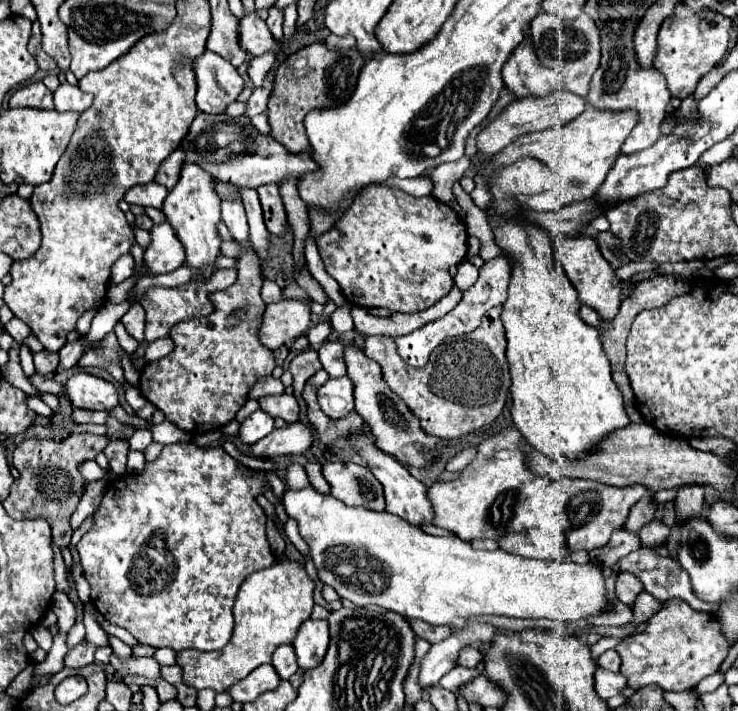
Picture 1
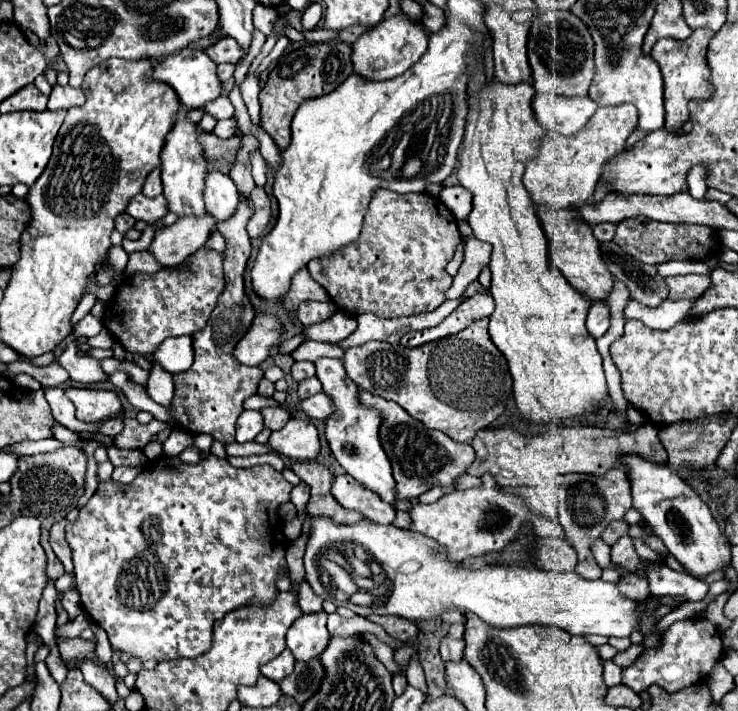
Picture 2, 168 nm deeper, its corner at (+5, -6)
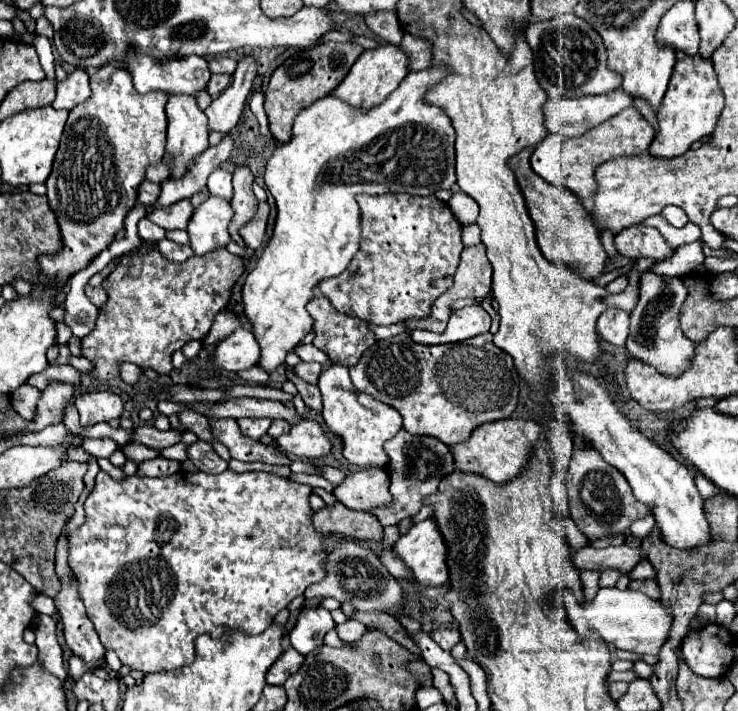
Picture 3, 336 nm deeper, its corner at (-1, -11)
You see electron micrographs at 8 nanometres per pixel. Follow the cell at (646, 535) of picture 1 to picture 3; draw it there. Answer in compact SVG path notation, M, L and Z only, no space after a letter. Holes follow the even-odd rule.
M606 569L600 573L600 587L612 587L616 585L616 581L622 577L622 573L618 569Z

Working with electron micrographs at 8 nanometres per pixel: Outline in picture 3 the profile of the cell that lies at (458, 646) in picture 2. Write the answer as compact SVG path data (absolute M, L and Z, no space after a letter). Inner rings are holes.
M438 629L432 633L432 639L444 649L444 651L452 651L452 647L456 643L460 643L460 633L452 631L452 629Z

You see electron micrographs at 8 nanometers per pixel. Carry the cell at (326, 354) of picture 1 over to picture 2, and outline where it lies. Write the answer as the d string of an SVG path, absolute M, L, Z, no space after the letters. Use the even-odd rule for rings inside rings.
M318 358L316 360L316 378L322 382L322 392L328 394L334 402L334 412L326 420L326 440L330 444L332 454L340 462L340 466L362 482L366 488L380 494L380 498L392 506L396 506L394 498L394 476L390 468L390 460L380 444L380 424L382 414L376 408L364 408L358 400L358 386L348 378L342 360L338 358Z

